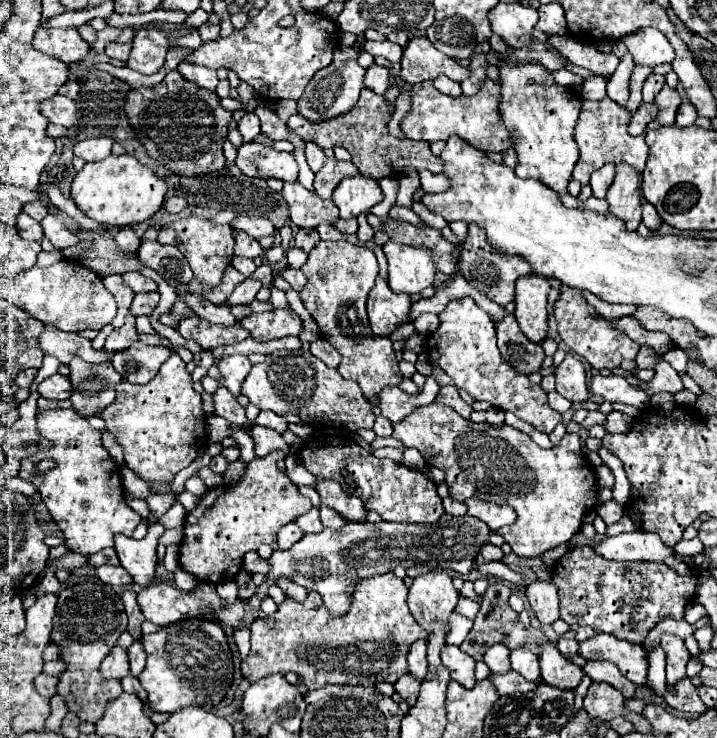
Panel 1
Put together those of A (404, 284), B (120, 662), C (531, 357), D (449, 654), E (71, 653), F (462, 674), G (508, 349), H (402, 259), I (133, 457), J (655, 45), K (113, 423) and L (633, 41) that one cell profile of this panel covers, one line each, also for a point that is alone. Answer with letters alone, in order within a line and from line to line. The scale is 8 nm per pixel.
A H
B
C G
D F
E
I K
J L

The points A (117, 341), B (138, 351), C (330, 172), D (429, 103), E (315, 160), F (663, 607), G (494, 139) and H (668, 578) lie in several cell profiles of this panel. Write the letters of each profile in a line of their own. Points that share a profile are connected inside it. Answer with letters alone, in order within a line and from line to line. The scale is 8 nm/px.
A
B
C
D G
E
F H

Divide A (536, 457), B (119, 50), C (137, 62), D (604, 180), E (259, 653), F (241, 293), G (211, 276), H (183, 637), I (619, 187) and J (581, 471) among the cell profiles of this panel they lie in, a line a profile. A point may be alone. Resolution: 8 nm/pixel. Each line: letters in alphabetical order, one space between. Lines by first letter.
A J
B
C
D
E
F
G
H
I

